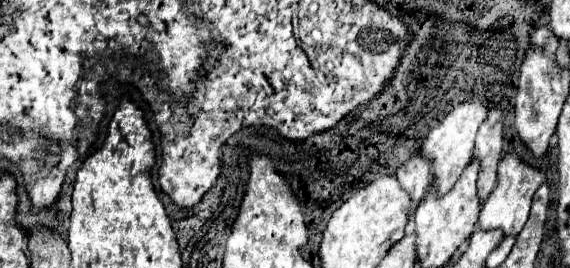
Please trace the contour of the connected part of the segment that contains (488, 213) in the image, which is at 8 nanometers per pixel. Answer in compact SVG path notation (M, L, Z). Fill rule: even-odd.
M514 149L508 151L508 155L500 161L498 165L498 181L496 181L496 187L494 191L490 193L488 201L482 205L482 211L480 211L480 219L478 219L478 227L482 231L488 231L488 229L500 229L504 233L504 237L508 235L518 235L520 229L524 227L526 219L528 219L528 213L530 213L530 205L532 205L532 195L536 193L536 189L546 181L546 175L530 165L524 165Z

